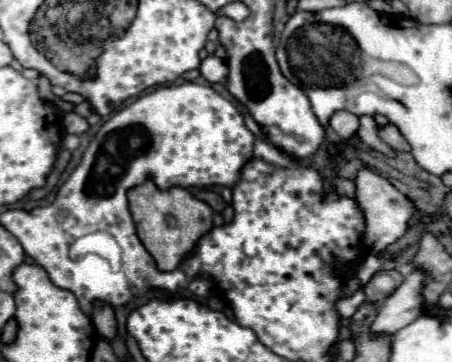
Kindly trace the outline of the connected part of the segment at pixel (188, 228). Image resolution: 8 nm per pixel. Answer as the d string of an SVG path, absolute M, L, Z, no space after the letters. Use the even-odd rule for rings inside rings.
M145 182L127 192L129 212L137 226L137 234L145 250L153 256L157 268L161 272L177 270L181 260L193 254L197 240L205 236L213 228L213 210L191 196L185 188L159 190L153 182Z

